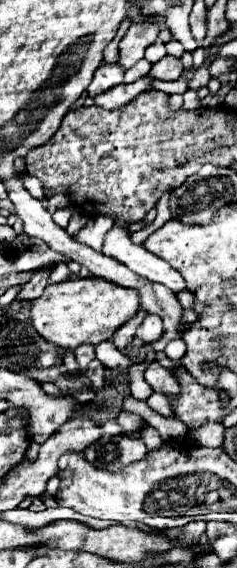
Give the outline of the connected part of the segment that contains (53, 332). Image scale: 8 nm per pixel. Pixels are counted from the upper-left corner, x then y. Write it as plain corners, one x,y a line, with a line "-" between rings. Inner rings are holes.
88,277
48,285
42,297
32,301
30,319
34,329
46,341
58,345
60,349
76,349
82,343
98,345
106,339
112,339
116,329
120,329
128,319
132,319
138,309
140,299
134,289
124,289
110,281

